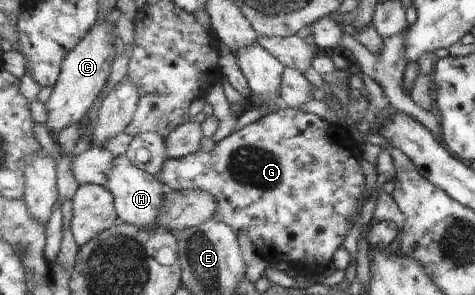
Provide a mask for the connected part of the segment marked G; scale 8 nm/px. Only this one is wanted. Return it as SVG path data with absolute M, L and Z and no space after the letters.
M281 107L277 112L260 118L257 122L251 123L232 135L226 137L222 141L217 142L214 151L206 153L200 150L182 159L168 158L160 173L156 175L159 179L171 187L171 190L188 190L188 191L204 191L210 193L215 200L218 200L218 207L214 221L221 221L226 225L231 225L236 233L245 233L254 245L257 253L268 263L275 265L280 262L288 262L290 267L297 269L300 273L309 276L319 276L324 274L332 261L336 261L336 249L340 249L340 245L344 245L344 237L348 237L349 229L352 229L352 217L356 217L356 209L360 209L360 197L364 197L364 193L368 193L368 177L364 177L364 169L360 169L360 163L364 161L360 157L359 146L357 141L348 132L348 128L342 128L338 123L330 123L313 113L301 112L300 110Z

